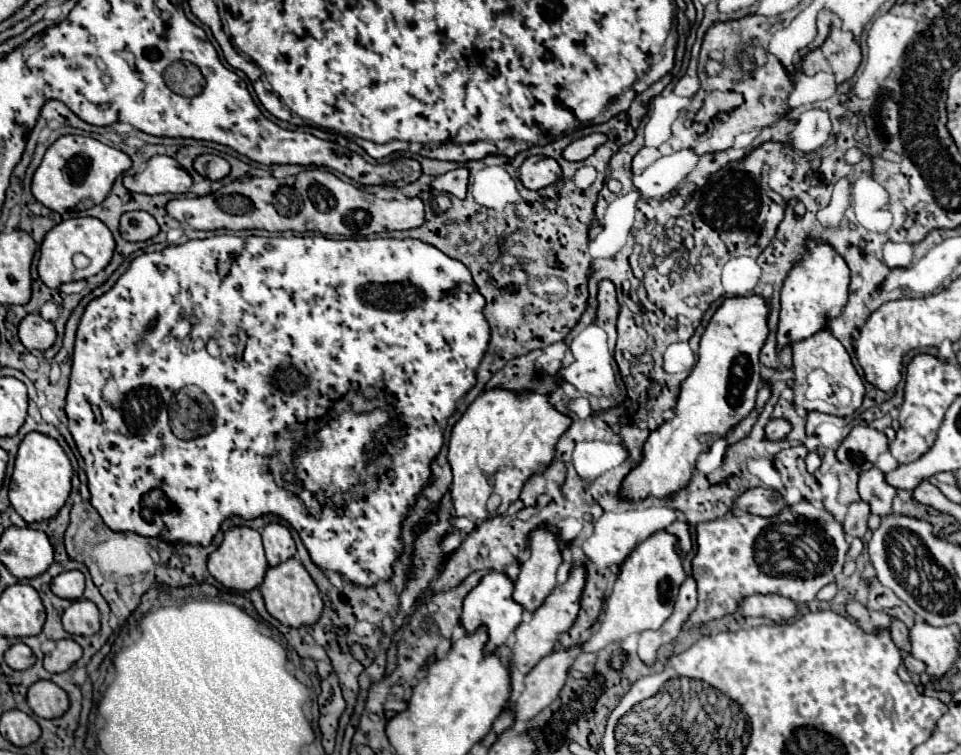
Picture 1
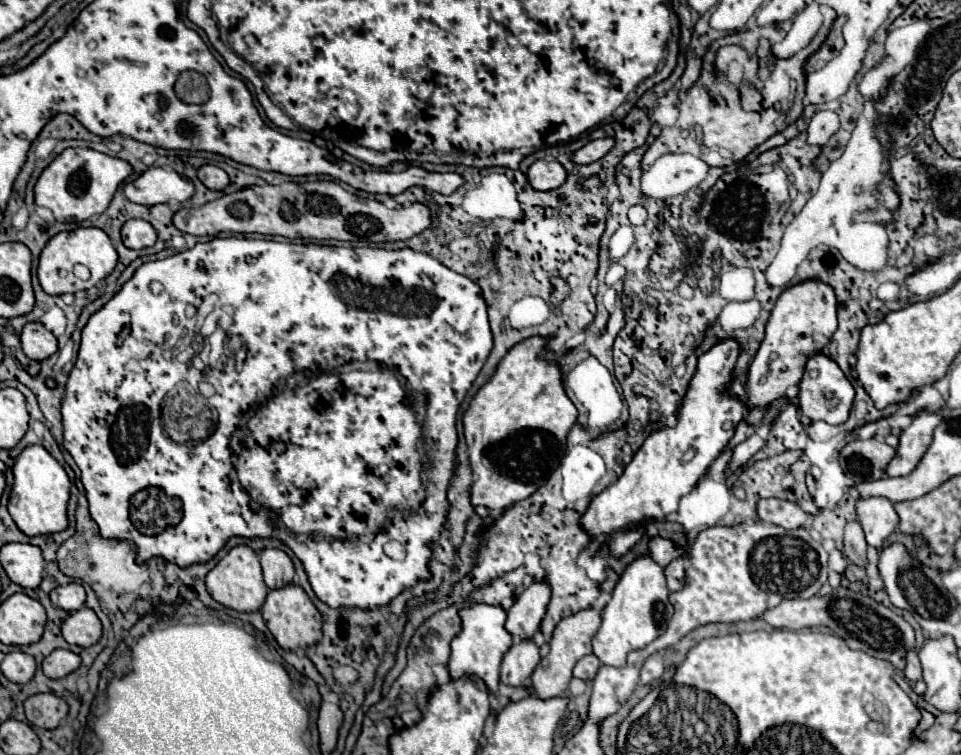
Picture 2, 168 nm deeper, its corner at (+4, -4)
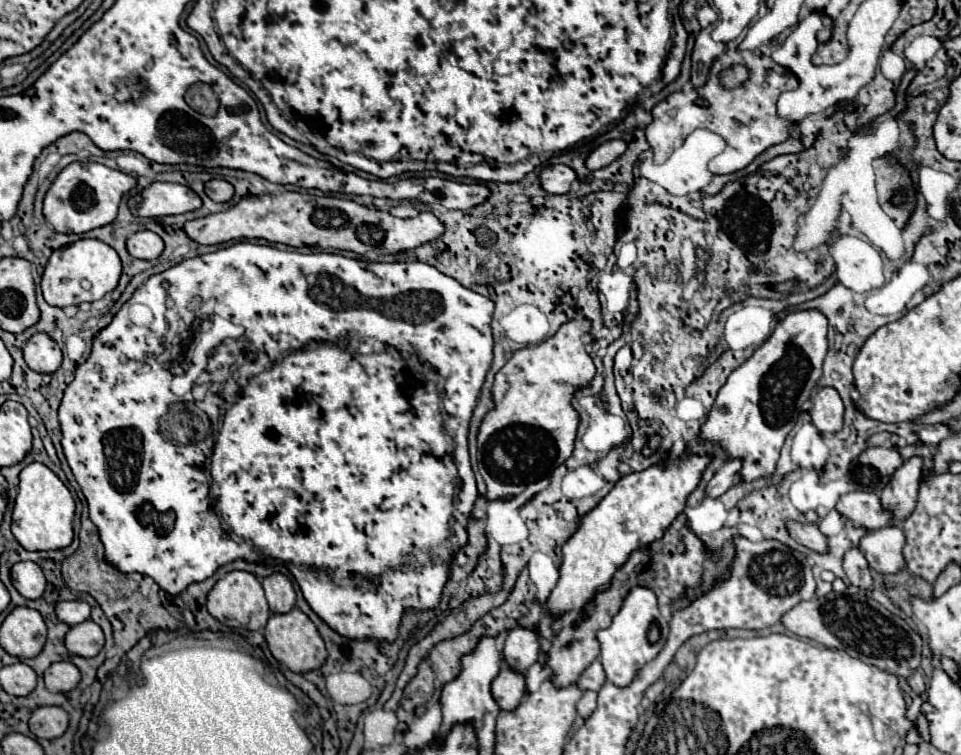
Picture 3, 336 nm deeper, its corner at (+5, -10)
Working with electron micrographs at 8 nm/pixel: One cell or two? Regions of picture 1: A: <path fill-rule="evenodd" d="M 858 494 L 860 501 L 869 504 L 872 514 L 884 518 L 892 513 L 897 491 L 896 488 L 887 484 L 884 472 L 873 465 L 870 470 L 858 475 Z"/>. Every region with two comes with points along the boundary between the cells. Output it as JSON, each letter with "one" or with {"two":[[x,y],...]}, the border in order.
{"A":"one"}

